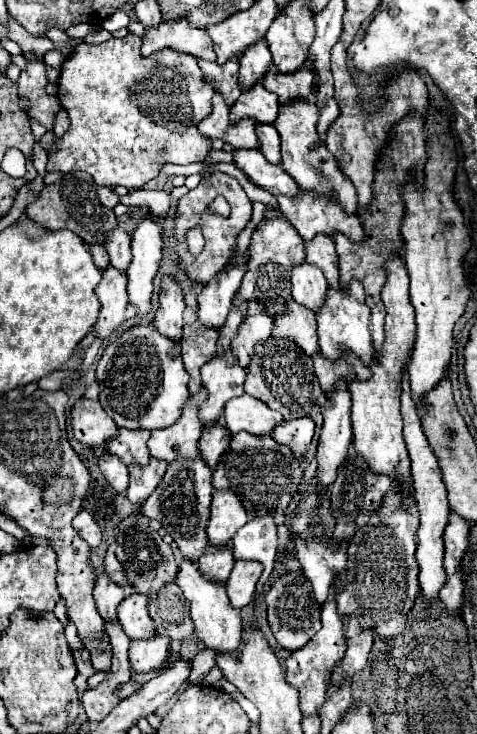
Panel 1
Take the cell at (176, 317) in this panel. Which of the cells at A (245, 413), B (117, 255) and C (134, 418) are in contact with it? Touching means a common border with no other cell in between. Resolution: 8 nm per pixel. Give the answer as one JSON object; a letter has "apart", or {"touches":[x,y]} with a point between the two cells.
{"A":"apart","B":"apart","C":{"touches":[164,335]}}

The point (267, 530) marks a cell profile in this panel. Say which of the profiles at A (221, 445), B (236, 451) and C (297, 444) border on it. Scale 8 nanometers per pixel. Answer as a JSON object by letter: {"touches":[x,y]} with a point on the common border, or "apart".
{"A":"apart","B":{"touches":[263,516]},"C":"apart"}

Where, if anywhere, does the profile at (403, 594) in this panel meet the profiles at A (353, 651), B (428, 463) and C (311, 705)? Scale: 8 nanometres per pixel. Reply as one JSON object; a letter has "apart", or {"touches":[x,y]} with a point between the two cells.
{"A":{"touches":[359,625]},"B":{"touches":[417,529]},"C":{"touches":[337,605]}}

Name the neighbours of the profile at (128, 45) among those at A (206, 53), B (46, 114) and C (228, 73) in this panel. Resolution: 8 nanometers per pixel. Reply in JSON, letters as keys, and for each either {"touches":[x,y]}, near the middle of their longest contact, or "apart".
{"A":{"touches":[163,49]},"B":{"touches":[58,101]},"C":{"touches":[205,77]}}

